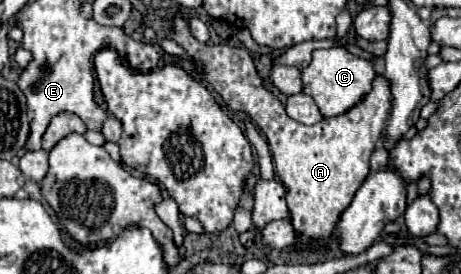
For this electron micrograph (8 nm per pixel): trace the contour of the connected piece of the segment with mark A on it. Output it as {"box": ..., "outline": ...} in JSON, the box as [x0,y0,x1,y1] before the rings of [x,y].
{"box":[170,18,392,252],"outline":[[[178,18],[172,24],[174,32],[170,38],[204,66],[204,78],[208,84],[232,110],[246,112],[264,132],[272,152],[274,170],[288,190],[286,202],[294,232],[300,240],[312,242],[316,248],[328,252],[328,242],[336,238],[336,224],[342,212],[350,206],[356,190],[370,172],[370,154],[382,136],[392,108],[390,84],[386,84],[382,76],[376,76],[374,88],[362,104],[356,104],[342,116],[322,118],[314,126],[304,126],[292,120],[286,114],[286,106],[270,90],[266,90],[264,80],[260,78],[246,48],[206,46],[190,34],[186,20]]]}

